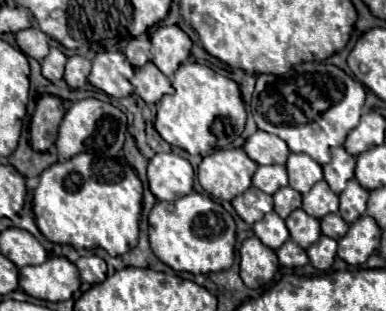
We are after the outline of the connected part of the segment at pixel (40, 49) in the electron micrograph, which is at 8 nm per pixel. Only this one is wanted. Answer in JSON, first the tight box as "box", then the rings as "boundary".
{"box":[16,27,48,61],"boundary":[[[38,27],[18,31],[16,33],[16,43],[18,43],[18,47],[24,55],[34,57],[36,61],[42,61],[48,53],[48,37]]]}

